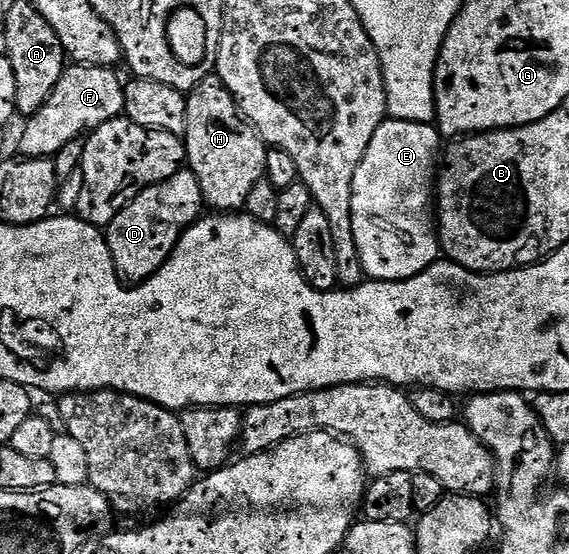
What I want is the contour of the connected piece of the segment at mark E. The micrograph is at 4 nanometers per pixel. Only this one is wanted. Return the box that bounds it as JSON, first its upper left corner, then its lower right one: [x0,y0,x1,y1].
[352,118,440,280]

